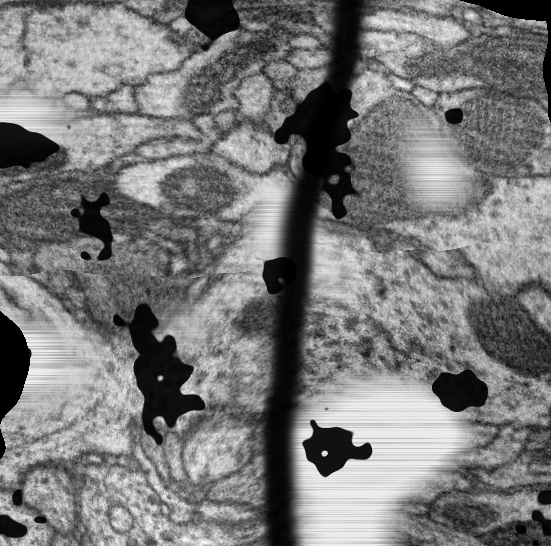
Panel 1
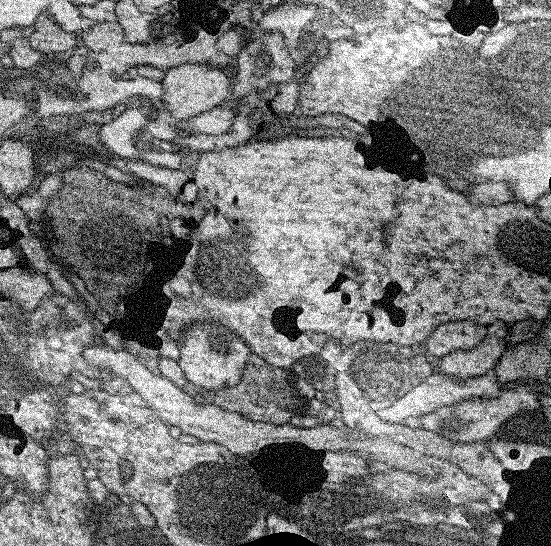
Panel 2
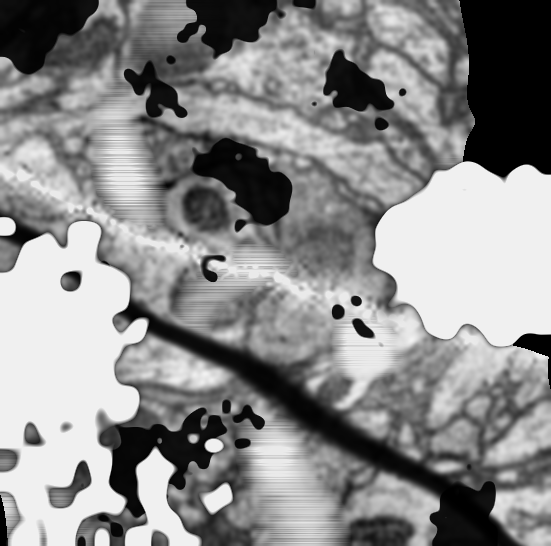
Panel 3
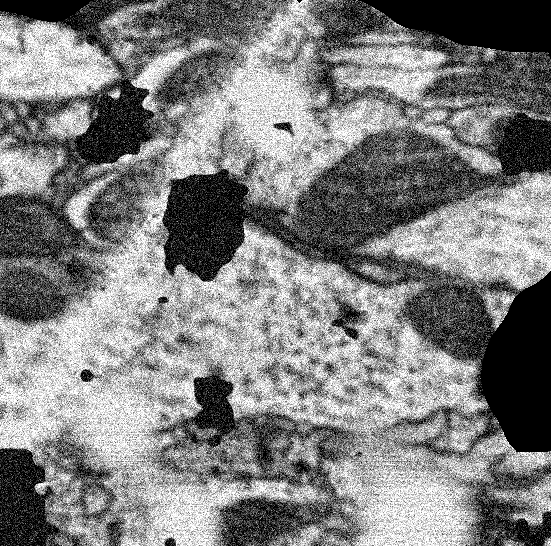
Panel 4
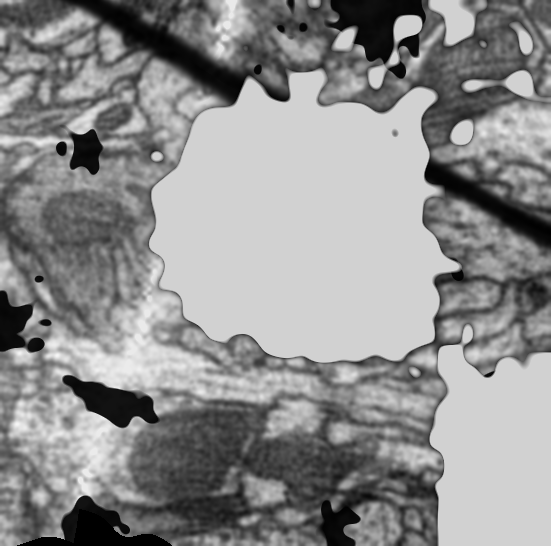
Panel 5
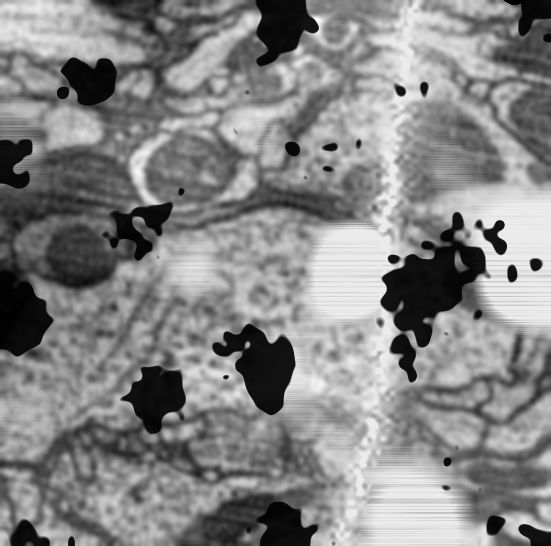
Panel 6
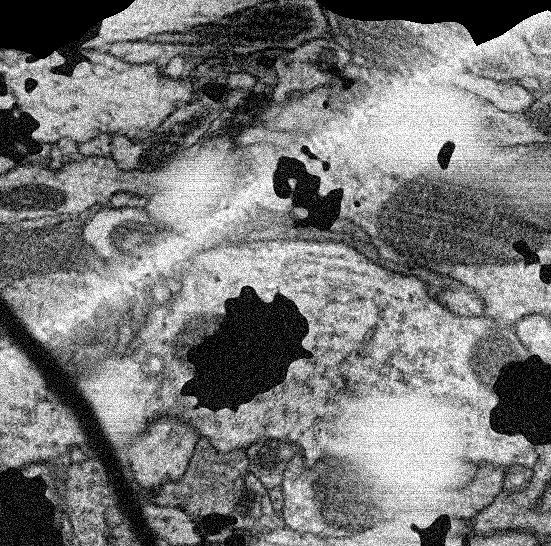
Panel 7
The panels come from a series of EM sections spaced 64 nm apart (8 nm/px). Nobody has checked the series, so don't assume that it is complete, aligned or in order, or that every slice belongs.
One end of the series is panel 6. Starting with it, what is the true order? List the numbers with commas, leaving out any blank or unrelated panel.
6, 4, 1, 7, 2, 5, 3

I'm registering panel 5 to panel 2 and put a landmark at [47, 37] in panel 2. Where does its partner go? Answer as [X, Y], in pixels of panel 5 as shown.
[19, 59]

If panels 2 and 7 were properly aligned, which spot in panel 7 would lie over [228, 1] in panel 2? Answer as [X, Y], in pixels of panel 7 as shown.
[216, 121]

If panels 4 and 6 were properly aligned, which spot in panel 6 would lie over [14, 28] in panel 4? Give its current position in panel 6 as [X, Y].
[67, 2]

